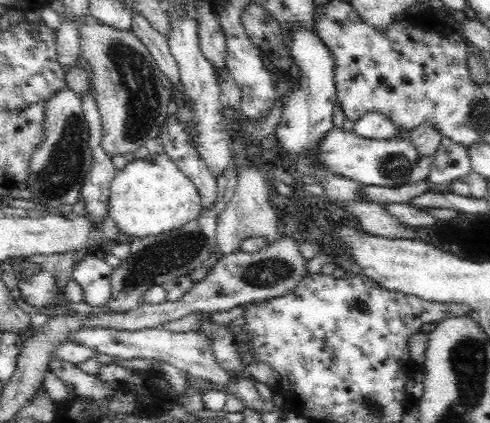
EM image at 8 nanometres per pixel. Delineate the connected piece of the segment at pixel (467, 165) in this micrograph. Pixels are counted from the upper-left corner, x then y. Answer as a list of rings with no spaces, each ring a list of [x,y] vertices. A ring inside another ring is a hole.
[[[448,137],[442,138],[432,161],[434,164],[427,180],[436,186],[448,187],[473,171],[466,149]]]

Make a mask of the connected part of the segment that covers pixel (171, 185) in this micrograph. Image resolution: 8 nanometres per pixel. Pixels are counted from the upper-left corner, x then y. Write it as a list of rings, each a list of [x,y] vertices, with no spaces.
[[[149,154],[118,169],[110,182],[108,215],[127,236],[155,236],[196,220],[201,212],[201,196],[192,179],[166,154]]]

